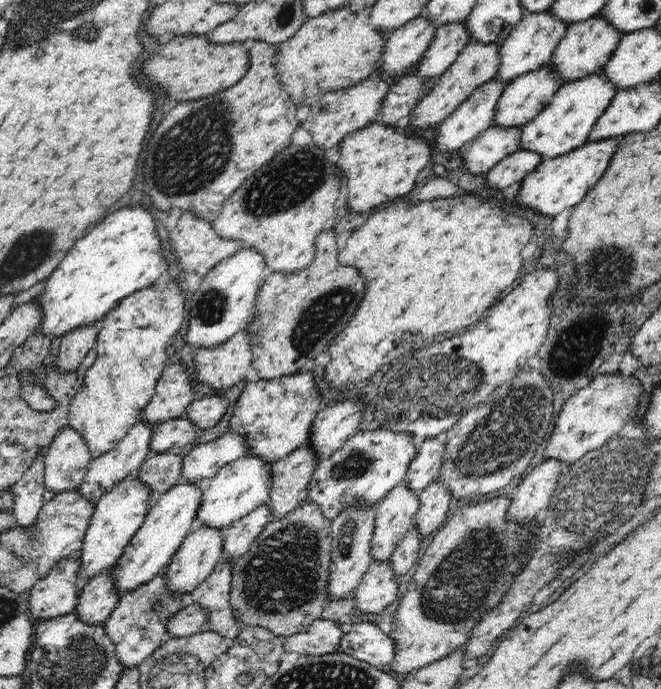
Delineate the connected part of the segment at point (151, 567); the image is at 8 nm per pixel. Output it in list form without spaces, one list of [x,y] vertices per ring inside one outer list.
[[[208,480],[200,483],[182,481],[176,483],[166,492],[159,494],[155,504],[148,510],[140,530],[132,536],[128,547],[124,550],[122,558],[115,565],[114,586],[117,592],[126,592],[143,585],[148,579],[154,578],[156,573],[168,567],[176,552],[180,549],[183,540],[189,535],[196,525],[198,510],[202,504],[203,488]]]

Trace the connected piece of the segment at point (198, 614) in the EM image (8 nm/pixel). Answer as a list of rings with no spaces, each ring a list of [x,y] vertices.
[[[191,602],[176,616],[168,620],[168,633],[174,636],[190,636],[208,629],[210,611],[198,603]]]

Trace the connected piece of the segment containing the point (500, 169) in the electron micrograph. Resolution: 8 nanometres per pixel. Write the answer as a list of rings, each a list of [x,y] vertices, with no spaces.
[[[518,149],[487,171],[487,182],[496,190],[508,188],[514,182],[522,181],[543,159],[542,155],[534,150]]]

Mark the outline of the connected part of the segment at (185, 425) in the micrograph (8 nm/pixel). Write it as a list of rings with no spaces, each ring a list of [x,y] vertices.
[[[180,416],[154,426],[154,436],[150,442],[152,453],[161,453],[195,443],[202,428],[188,417]]]

